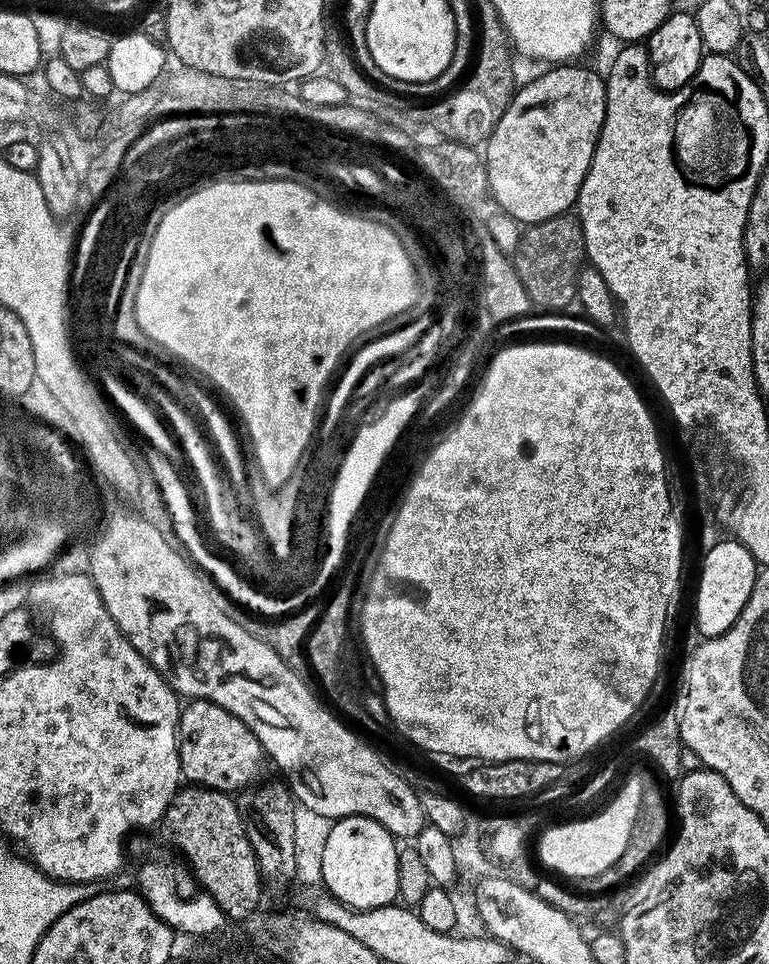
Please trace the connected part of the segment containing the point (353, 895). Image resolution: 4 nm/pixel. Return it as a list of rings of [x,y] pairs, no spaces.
[[[344,816],[333,823],[322,857],[323,887],[343,904],[368,909],[393,903],[398,896],[397,841],[368,816]]]

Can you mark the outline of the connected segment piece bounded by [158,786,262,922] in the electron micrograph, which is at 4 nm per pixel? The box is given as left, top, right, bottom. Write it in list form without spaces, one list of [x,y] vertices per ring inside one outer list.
[[[184,786],[177,791],[164,811],[158,831],[164,841],[178,844],[179,850],[186,854],[185,861],[197,883],[214,898],[228,918],[242,922],[259,907],[262,879],[238,805],[229,793],[212,788]]]

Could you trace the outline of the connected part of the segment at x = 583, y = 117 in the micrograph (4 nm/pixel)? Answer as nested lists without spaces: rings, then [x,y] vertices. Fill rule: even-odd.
[[[568,62],[563,66],[552,66],[549,72],[534,77],[529,84],[521,83],[510,106],[506,106],[506,114],[498,118],[498,126],[494,126],[490,138],[483,145],[488,192],[491,198],[496,199],[495,207],[521,225],[529,226],[567,213],[575,205],[586,170],[590,170],[606,114],[605,77],[578,65]]]

